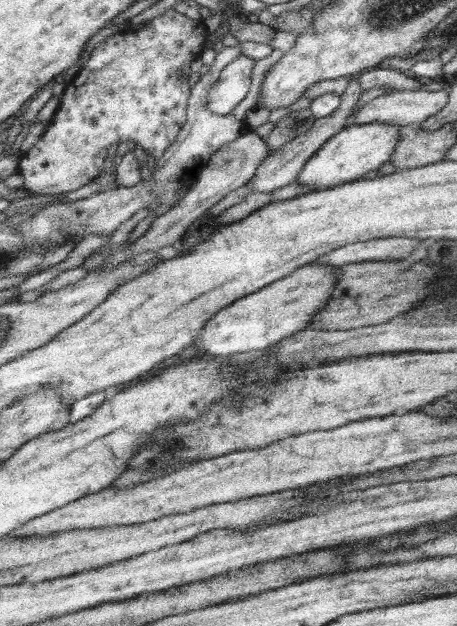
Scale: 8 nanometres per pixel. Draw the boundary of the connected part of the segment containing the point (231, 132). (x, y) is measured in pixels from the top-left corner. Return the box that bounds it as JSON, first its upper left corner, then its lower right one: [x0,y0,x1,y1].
[17,46,247,251]

